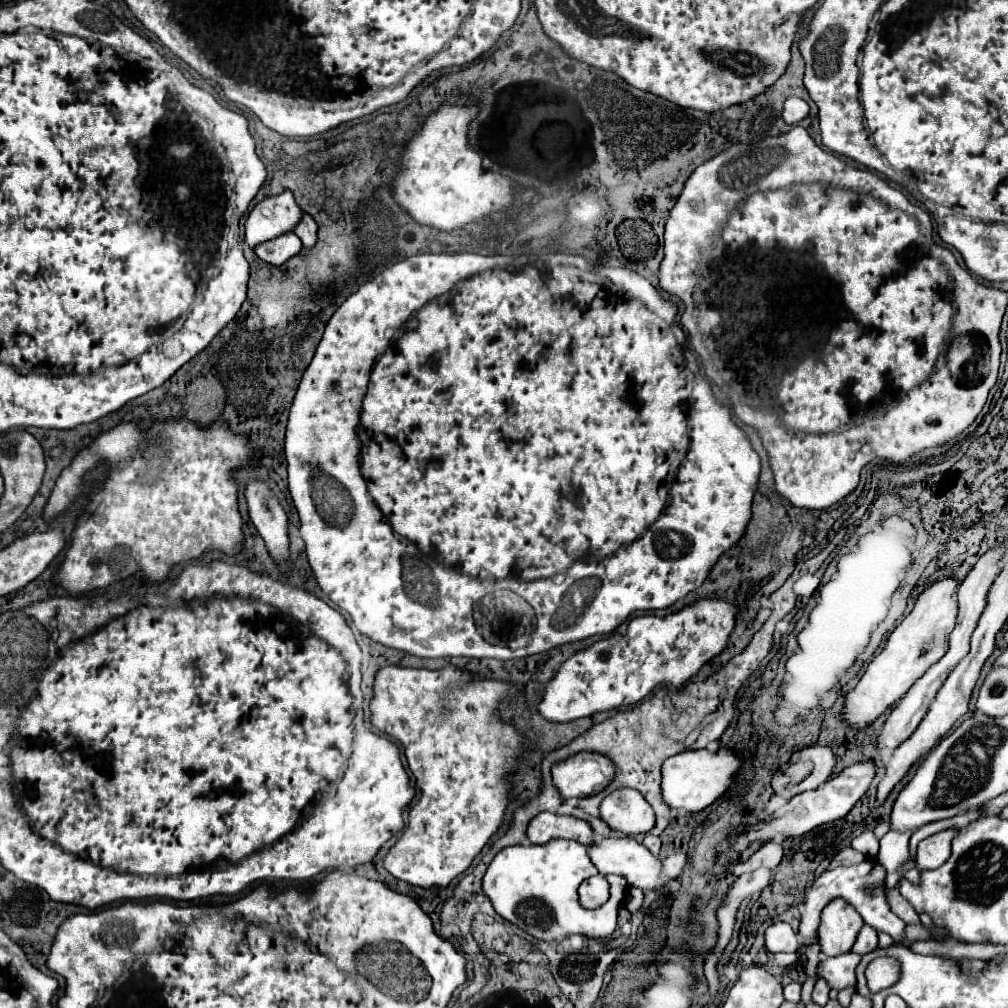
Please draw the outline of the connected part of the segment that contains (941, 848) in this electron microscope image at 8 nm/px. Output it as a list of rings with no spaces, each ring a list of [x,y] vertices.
[[[944,830],[944,832],[938,832],[938,834],[922,840],[918,844],[916,858],[914,858],[916,870],[924,872],[924,870],[934,870],[934,868],[942,866],[950,856],[950,842],[956,836],[956,832],[958,830]]]

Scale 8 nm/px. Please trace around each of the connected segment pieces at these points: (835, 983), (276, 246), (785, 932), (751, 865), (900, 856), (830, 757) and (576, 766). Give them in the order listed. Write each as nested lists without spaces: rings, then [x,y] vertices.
[[[848,952],[842,956],[832,956],[832,958],[824,958],[818,966],[816,966],[816,980],[826,980],[826,984],[830,984],[830,988],[834,990],[844,990],[856,984],[856,966],[860,962],[862,956]]]
[[[290,232],[290,236],[280,236],[276,240],[264,242],[254,248],[256,256],[270,266],[282,266],[292,256],[296,256],[300,250],[302,250],[302,242],[298,240],[294,232]]]
[[[776,922],[766,930],[766,948],[768,952],[796,952],[800,948],[798,936],[790,924]]]
[[[768,842],[766,846],[762,846],[760,850],[756,850],[756,852],[750,856],[748,862],[736,866],[736,868],[734,868],[734,874],[740,876],[740,874],[752,872],[752,870],[756,870],[756,868],[760,868],[760,866],[772,870],[772,868],[776,868],[776,866],[780,864],[780,860],[782,860],[782,846],[780,846],[778,842]]]
[[[888,832],[880,840],[880,854],[878,862],[886,868],[886,888],[894,888],[896,882],[900,880],[898,868],[910,860],[910,850],[908,850],[908,840],[912,832]]]
[[[808,746],[808,748],[800,750],[798,756],[802,762],[810,762],[812,768],[810,768],[810,774],[802,782],[794,784],[790,796],[806,792],[806,790],[816,790],[820,784],[824,784],[828,780],[828,776],[832,774],[832,768],[836,764],[836,756],[828,746]]]
[[[578,752],[552,768],[554,784],[566,800],[598,794],[614,780],[614,776],[614,762],[600,752]]]

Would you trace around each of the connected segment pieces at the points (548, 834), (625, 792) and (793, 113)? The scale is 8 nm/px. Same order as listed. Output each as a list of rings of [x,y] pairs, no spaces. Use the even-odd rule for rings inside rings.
[[[550,812],[538,814],[528,826],[528,840],[532,844],[548,844],[550,840],[566,838],[576,840],[584,846],[594,844],[594,832],[588,822],[574,816],[558,816]]]
[[[620,788],[606,796],[600,806],[600,814],[612,830],[626,836],[646,834],[656,824],[652,806],[638,790],[632,788]]]
[[[788,98],[788,100],[784,102],[782,118],[784,118],[786,124],[794,126],[794,124],[798,124],[800,120],[804,120],[804,118],[808,116],[808,112],[810,112],[810,108],[808,108],[808,104],[806,104],[802,98]]]

